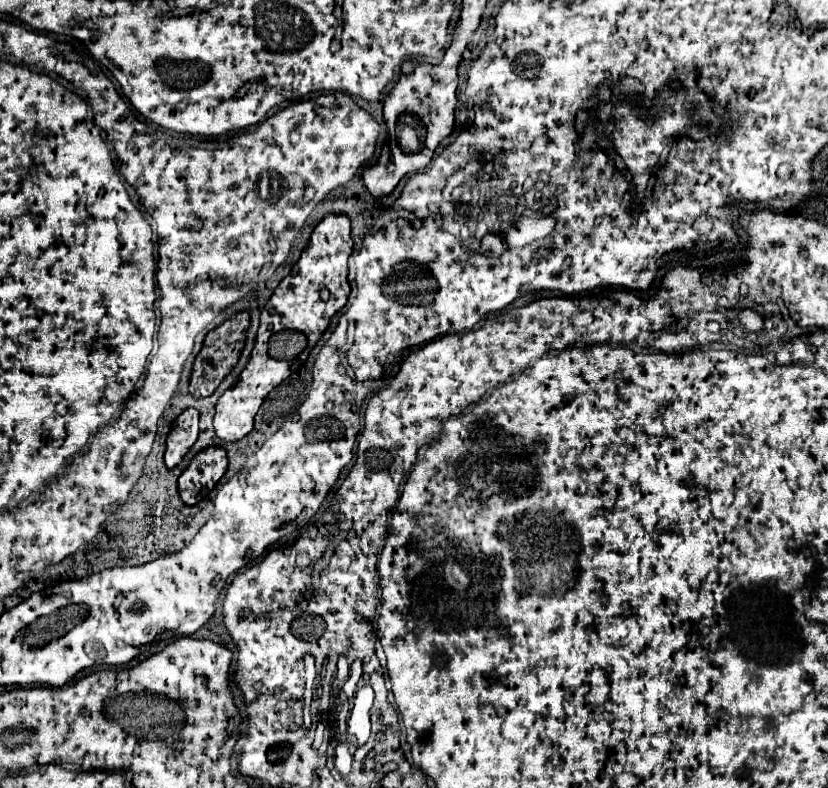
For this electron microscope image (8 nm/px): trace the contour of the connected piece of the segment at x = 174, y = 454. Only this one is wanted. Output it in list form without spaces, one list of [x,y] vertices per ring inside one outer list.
[[[188,408],[176,418],[168,434],[166,454],[164,454],[166,466],[174,468],[186,456],[186,452],[194,446],[196,438],[198,438],[198,410]]]

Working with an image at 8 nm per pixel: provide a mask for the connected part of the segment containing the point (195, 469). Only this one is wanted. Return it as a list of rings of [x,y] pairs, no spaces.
[[[208,446],[200,450],[190,466],[178,478],[178,490],[184,504],[194,506],[212,492],[228,466],[226,450],[222,446]]]

